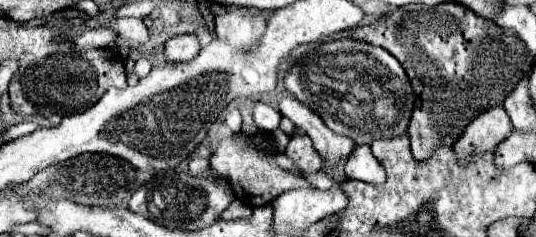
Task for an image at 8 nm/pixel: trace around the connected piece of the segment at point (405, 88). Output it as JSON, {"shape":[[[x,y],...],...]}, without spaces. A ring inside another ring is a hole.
{"shape":[[[356,39],[328,41],[320,49],[316,49],[314,57],[304,57],[300,65],[288,71],[286,89],[288,93],[296,95],[298,101],[314,109],[334,133],[350,137],[356,145],[364,145],[374,139],[404,135],[414,107],[414,93],[402,65],[386,49]]]}

